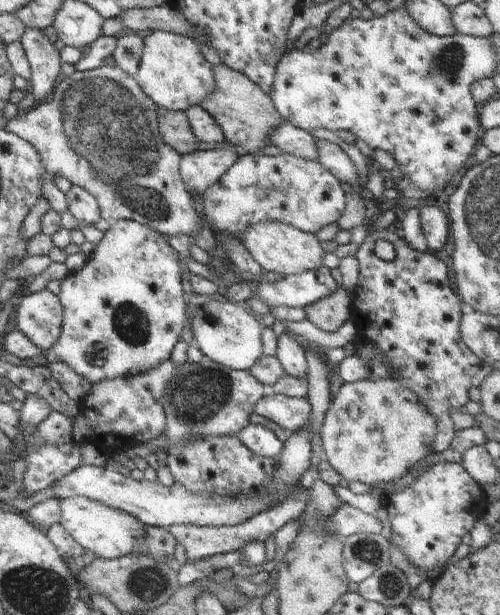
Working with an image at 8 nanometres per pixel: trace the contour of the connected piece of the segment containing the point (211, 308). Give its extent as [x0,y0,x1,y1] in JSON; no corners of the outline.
[192,301,262,371]

